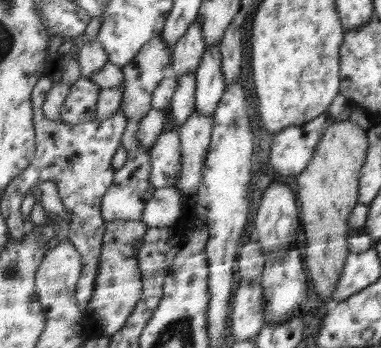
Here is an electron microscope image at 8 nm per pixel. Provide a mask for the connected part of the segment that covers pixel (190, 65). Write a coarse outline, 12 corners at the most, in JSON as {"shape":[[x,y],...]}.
{"shape":[[196,19],[172,49],[177,78],[194,73],[205,52]]}

